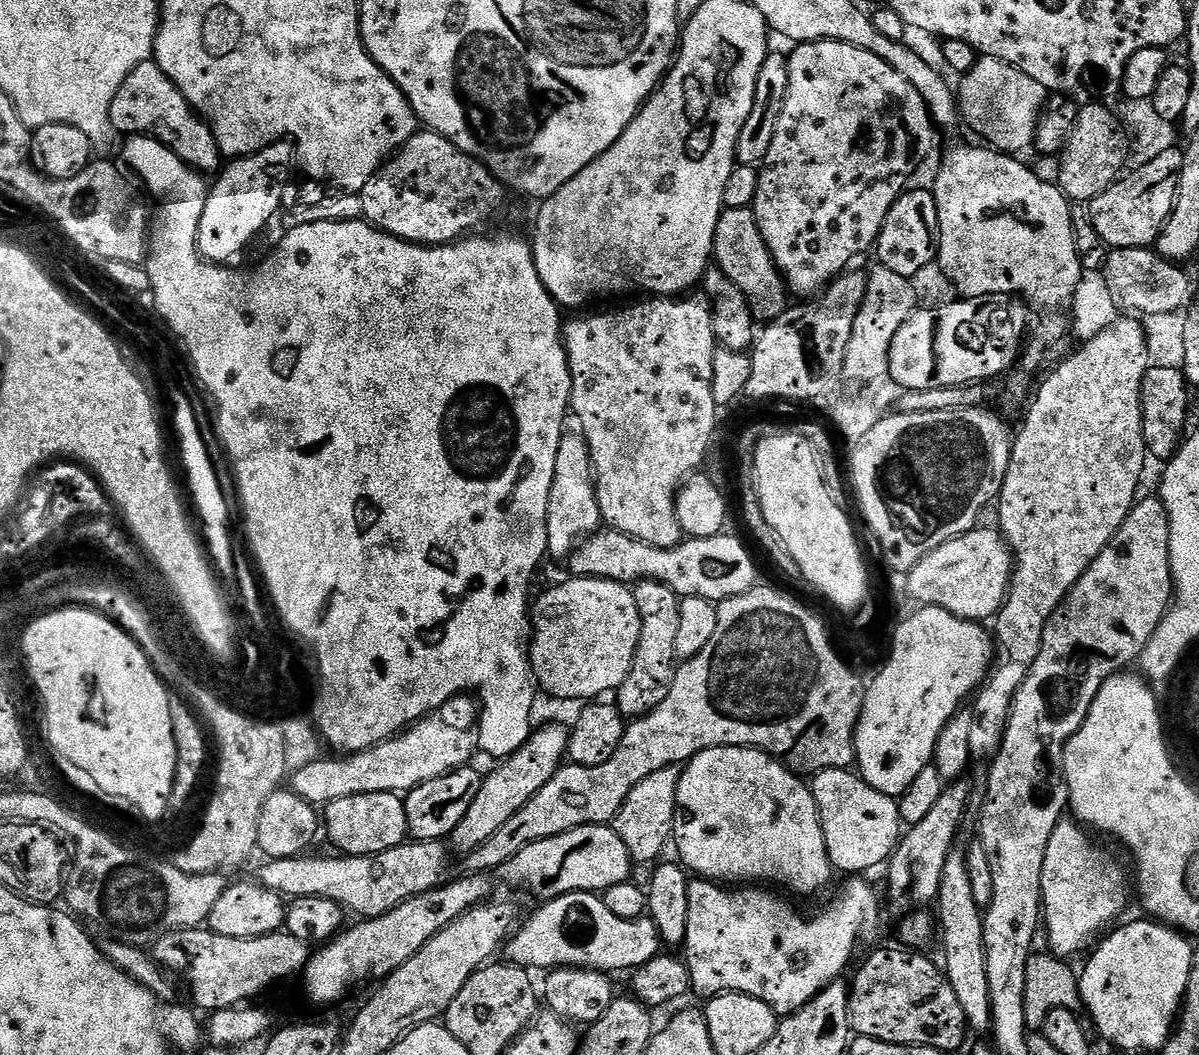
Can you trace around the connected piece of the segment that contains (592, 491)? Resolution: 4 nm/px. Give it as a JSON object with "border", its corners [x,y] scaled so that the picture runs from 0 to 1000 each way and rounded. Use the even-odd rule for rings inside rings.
{"border":[[[471,411],[467,417],[462,442],[462,457],[459,461],[459,476],[455,480],[457,527],[467,533],[473,532],[478,519],[502,497],[497,471],[497,448],[494,446],[494,430],[486,412],[480,412]]]}

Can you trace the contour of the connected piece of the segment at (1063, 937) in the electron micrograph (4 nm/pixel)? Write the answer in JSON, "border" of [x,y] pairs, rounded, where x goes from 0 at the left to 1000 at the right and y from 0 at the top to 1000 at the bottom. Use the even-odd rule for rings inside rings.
{"border":[[[891,775],[885,777],[879,791],[876,791],[874,815],[869,817],[874,895],[885,908],[894,908],[900,899],[906,898],[907,890],[913,883],[920,884],[921,876],[927,877],[927,868],[941,857],[941,830],[934,824],[933,817],[927,815],[919,801],[914,800],[915,793],[909,791],[907,784],[894,785],[893,780]]]}

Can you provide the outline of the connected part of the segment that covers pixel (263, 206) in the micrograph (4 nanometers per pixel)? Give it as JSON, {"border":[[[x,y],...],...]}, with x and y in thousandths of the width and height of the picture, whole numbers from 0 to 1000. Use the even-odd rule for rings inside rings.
{"border":[[[239,132],[231,133],[211,148],[202,148],[191,155],[193,156],[179,168],[180,175],[176,175],[168,199],[167,219],[163,221],[167,242],[178,250],[186,251],[196,247],[193,245],[226,210],[227,204],[233,199],[244,159],[245,163],[245,140]]]}

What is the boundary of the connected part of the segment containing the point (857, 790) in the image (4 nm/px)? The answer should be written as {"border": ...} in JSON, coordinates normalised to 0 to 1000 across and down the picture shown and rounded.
{"border":[[[690,728],[680,733],[676,736],[676,746],[677,755],[682,764],[682,775],[686,783],[686,791],[689,794],[689,806],[698,827],[724,828],[726,823],[738,818],[747,805],[752,791],[752,778],[751,776],[751,763],[746,757],[726,745],[713,731],[706,728]]]}

